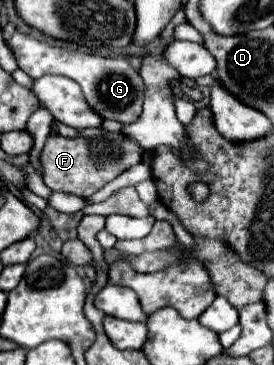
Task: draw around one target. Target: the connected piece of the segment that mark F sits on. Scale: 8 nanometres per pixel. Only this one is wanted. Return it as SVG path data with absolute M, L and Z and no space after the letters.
M85 128L79 138L49 136L39 160L43 166L43 180L53 192L91 196L107 182L117 178L123 170L141 162L141 148L121 132L111 134L103 132L103 128Z

